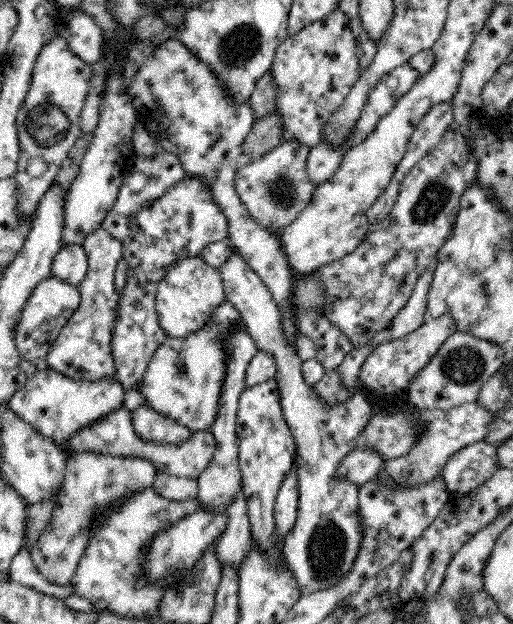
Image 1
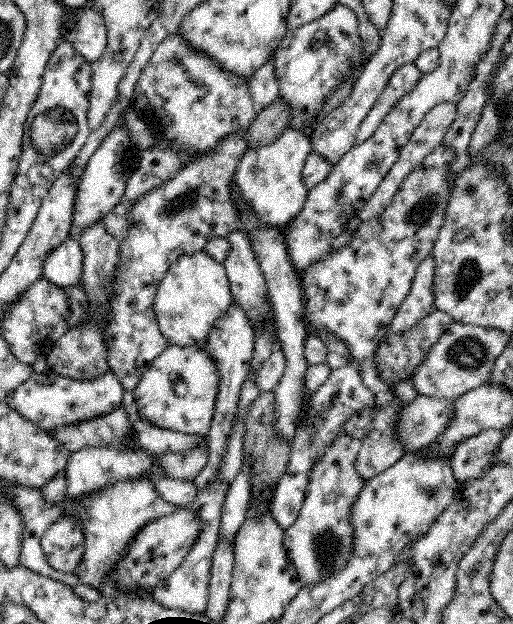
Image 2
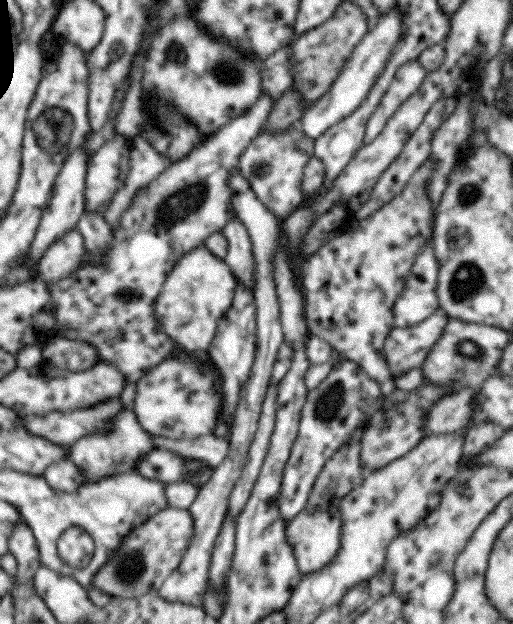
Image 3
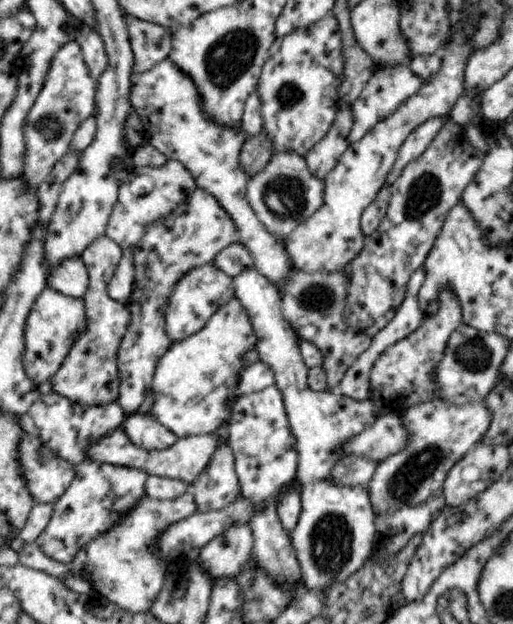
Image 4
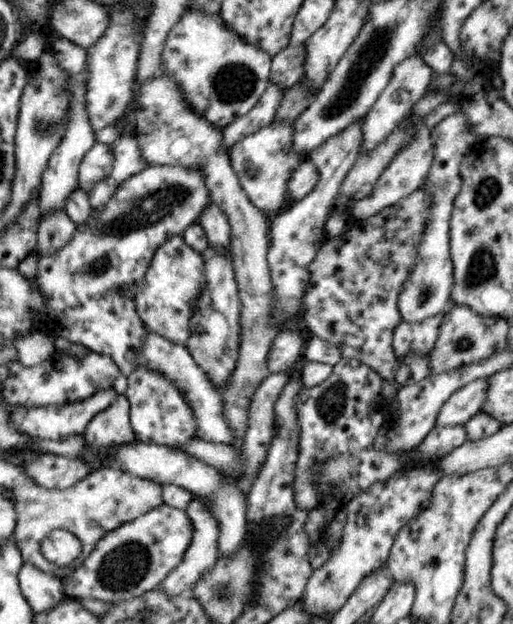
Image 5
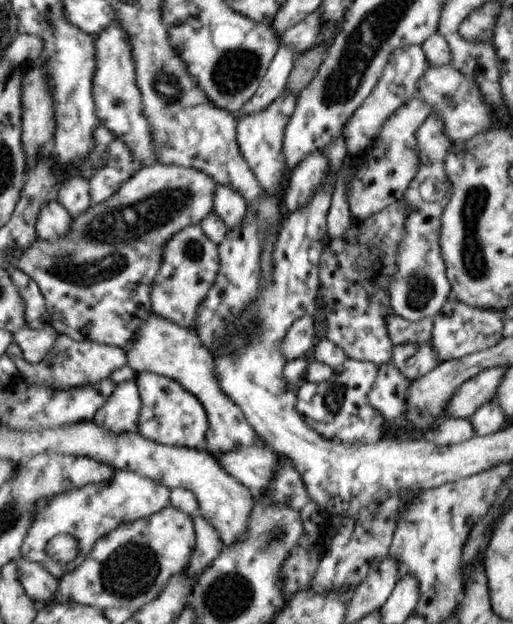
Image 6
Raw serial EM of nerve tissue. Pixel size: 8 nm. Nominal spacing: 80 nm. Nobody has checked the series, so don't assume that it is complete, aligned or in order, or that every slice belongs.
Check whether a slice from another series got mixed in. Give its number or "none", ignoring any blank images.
none

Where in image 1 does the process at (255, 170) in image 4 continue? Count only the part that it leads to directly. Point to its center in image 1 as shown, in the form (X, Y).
(266, 135)

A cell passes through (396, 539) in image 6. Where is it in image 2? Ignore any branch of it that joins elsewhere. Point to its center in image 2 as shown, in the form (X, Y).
(433, 561)

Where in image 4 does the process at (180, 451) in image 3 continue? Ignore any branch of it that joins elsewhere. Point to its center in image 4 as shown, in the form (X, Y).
(142, 430)

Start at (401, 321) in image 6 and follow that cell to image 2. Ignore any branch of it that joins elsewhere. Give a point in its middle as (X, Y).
(396, 359)

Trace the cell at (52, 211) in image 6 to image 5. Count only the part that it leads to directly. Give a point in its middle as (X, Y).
(55, 231)

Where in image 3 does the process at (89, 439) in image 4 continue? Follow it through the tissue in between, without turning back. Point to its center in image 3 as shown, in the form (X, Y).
(32, 393)

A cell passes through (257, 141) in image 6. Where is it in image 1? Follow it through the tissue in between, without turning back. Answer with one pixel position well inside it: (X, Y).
(275, 187)

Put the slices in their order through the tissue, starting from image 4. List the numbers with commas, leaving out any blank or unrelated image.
4, 1, 2, 3, 5, 6

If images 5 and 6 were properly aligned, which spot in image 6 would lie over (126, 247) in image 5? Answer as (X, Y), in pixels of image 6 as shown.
(139, 249)

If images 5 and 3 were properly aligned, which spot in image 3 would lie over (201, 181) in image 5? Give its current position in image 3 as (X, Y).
(211, 179)

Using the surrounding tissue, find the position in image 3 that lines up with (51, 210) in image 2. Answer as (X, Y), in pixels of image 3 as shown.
(54, 215)

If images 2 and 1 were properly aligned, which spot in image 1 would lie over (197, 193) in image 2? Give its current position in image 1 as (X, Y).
(191, 194)

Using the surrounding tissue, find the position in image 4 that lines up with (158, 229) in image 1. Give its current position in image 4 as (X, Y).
(165, 231)

